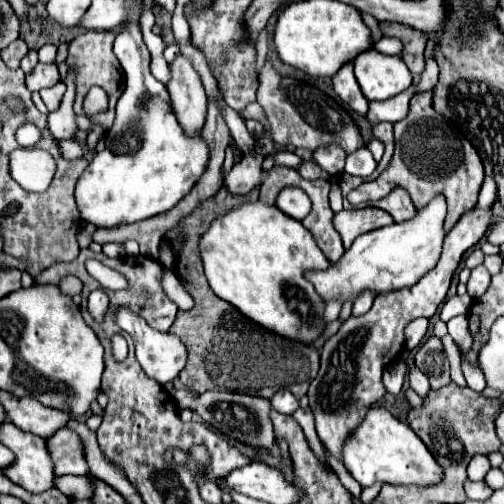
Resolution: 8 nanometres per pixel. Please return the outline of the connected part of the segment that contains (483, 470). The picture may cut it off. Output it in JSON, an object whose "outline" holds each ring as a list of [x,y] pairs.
{"outline":[[[473,455],[467,473],[469,473],[471,481],[481,481],[481,479],[485,479],[489,469],[491,469],[491,465],[489,465],[489,457],[487,455]]]}

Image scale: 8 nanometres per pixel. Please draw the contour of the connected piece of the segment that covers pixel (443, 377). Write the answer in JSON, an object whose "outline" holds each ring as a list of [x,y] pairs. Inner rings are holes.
{"outline":[[[431,335],[429,339],[425,339],[425,343],[419,347],[419,351],[415,355],[415,363],[429,377],[429,383],[433,389],[439,389],[439,387],[451,383],[449,361],[447,361],[443,343],[439,337]]]}

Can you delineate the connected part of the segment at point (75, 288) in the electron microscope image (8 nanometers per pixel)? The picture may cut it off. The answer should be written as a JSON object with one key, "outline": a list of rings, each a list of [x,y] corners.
{"outline":[[[67,276],[59,283],[59,289],[65,295],[73,297],[80,294],[83,288],[82,282],[75,276]]]}

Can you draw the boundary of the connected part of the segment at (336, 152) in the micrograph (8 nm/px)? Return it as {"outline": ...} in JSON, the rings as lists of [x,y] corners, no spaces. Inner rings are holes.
{"outline":[[[319,147],[319,151],[313,151],[313,159],[331,175],[337,175],[345,167],[345,157],[347,153],[341,147]]]}

